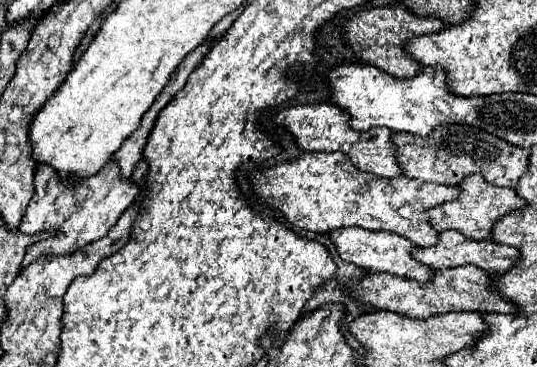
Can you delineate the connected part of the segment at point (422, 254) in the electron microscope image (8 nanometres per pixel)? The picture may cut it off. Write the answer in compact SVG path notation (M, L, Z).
M453 229L451 231L441 231L439 241L433 247L415 247L413 257L417 261L425 263L427 267L435 267L435 269L477 265L485 271L491 271L493 275L503 275L503 273L511 271L511 267L521 261L521 253L515 247L509 247L509 245L503 245L503 243L493 243L493 241L473 241L473 239L469 239L463 233L453 231Z

